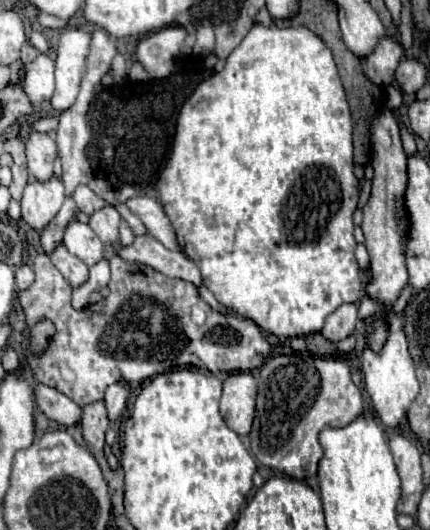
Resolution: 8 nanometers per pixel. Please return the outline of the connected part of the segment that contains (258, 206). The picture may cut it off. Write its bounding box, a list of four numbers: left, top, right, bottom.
[158,24,362,338]

